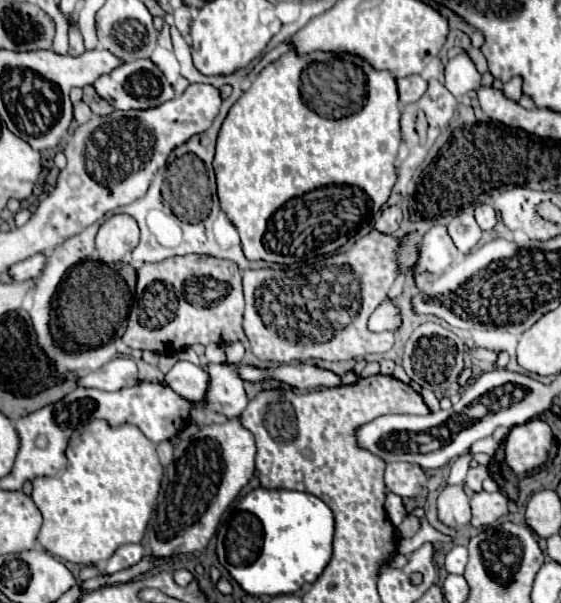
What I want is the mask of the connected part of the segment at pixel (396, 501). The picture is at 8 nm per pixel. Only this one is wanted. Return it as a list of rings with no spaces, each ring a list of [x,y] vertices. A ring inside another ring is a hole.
[[[389,492],[386,496],[385,510],[390,521],[395,527],[401,524],[407,516],[402,498],[395,496],[393,492]]]

